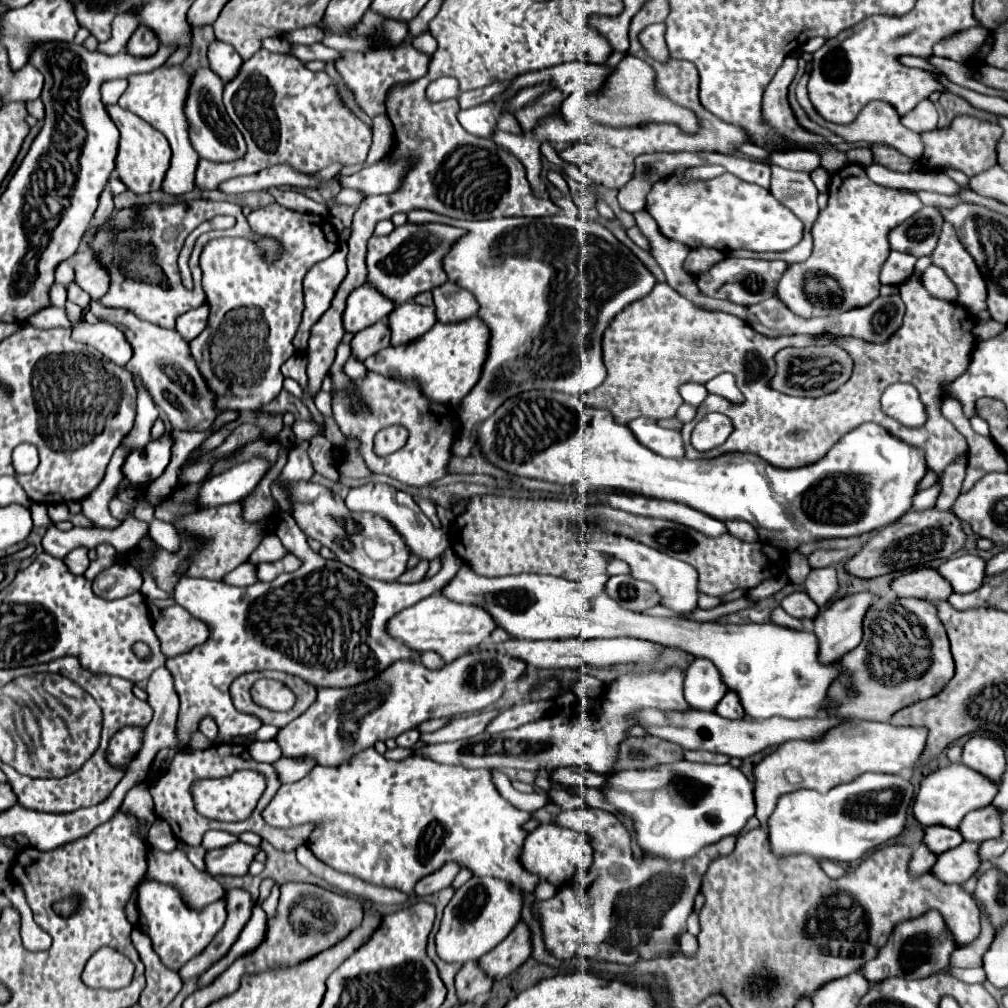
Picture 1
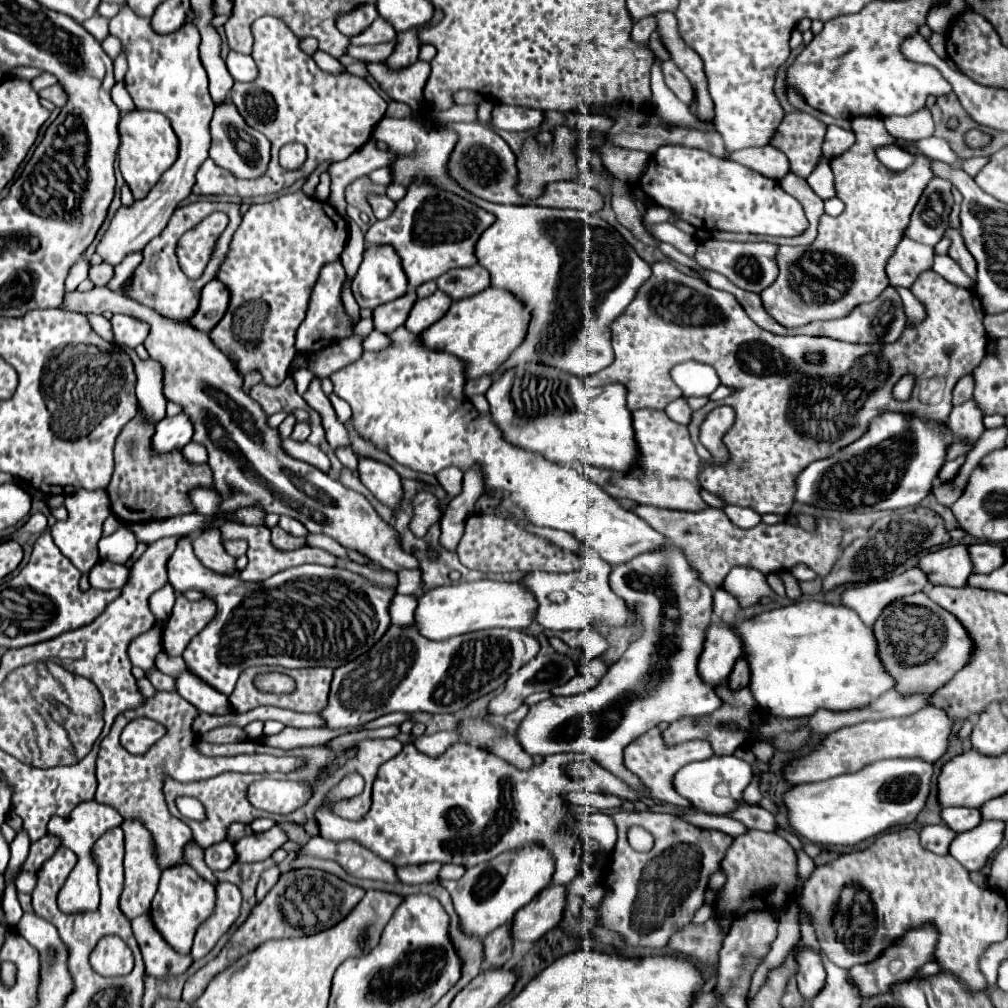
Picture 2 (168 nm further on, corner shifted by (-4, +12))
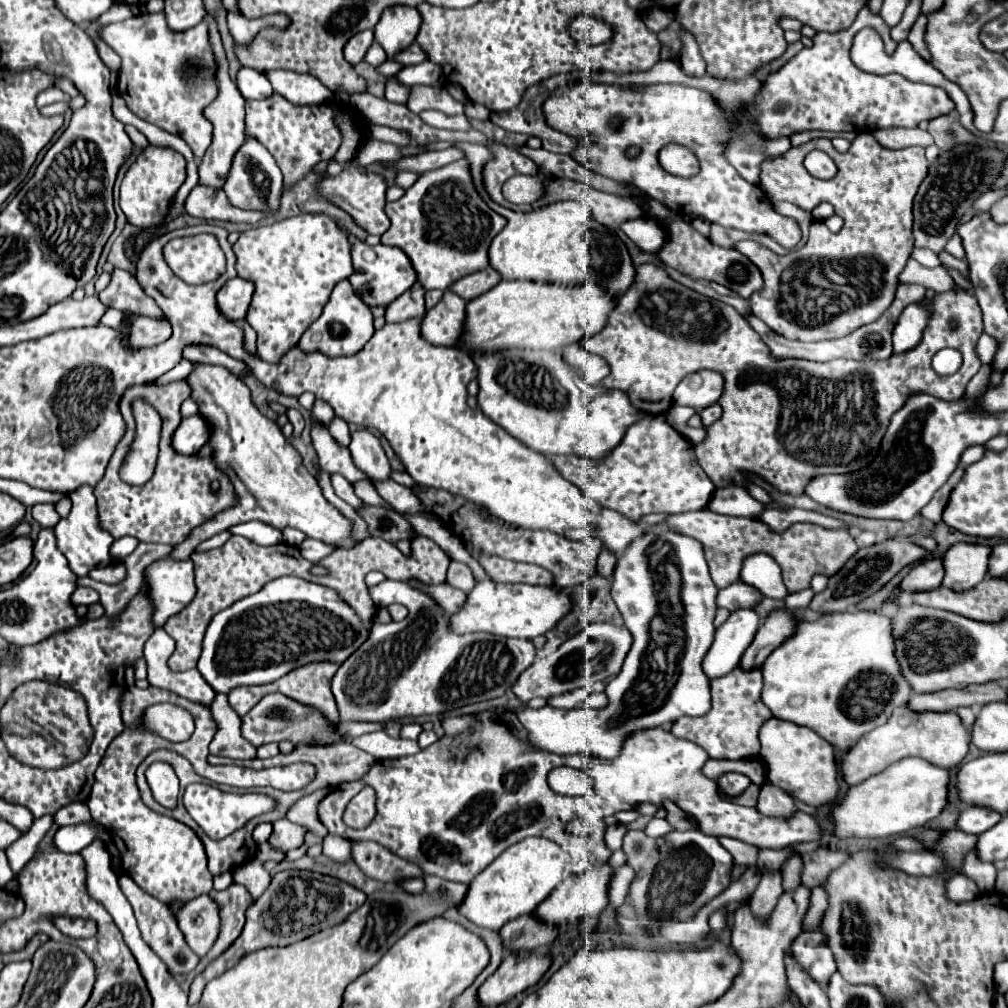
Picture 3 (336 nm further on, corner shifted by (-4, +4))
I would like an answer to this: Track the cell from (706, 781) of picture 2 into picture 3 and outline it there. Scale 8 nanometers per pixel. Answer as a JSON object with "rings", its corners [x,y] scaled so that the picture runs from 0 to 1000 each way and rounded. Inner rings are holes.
{"rings":[[[725,766],[725,768],[717,768],[711,778],[713,778],[713,782],[715,782],[719,788],[723,788],[723,790],[733,790],[735,786],[741,784],[741,780],[745,778],[745,774],[743,774],[739,768],[729,768],[729,766]]]}

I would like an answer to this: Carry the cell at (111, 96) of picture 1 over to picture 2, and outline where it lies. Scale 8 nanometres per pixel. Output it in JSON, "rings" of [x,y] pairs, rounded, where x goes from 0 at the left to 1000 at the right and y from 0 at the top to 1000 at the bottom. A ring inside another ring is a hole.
{"rings":[[[114,81],[114,85],[110,87],[110,97],[112,97],[112,101],[116,103],[116,107],[118,107],[122,113],[124,113],[126,109],[134,107],[134,105],[132,105],[132,99],[130,99],[128,91],[124,89],[124,83],[122,83],[122,81]]]}

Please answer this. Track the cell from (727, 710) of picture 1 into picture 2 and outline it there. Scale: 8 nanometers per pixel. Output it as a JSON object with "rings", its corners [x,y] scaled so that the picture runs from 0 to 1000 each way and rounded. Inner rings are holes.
{"rings":[[[733,653],[731,659],[729,659],[729,663],[727,663],[727,667],[725,667],[725,671],[723,671],[723,675],[721,675],[721,681],[727,683],[727,685],[741,683],[743,681],[743,671],[745,669],[743,669],[741,657],[737,653]]]}

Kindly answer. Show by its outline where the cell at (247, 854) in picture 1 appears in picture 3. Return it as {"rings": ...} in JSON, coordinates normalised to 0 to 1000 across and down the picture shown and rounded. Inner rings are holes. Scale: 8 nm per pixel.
{"rings":[[[279,812],[275,815],[271,815],[271,827],[267,831],[267,835],[271,837],[271,841],[287,845],[291,841],[297,841],[301,837],[303,831],[303,821],[299,821],[297,817],[287,815],[285,812]]]}

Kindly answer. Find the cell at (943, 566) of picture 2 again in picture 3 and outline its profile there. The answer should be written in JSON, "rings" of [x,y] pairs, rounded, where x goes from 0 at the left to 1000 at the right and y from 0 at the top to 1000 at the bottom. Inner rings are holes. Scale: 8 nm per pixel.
{"rings":[[[945,540],[938,552],[938,575],[936,581],[955,587],[969,581],[979,571],[983,542],[977,540]]]}

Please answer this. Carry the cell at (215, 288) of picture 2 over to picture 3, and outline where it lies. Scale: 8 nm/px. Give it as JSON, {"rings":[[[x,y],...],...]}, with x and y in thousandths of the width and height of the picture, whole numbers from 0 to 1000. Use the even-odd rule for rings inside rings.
{"rings":[[[229,276],[223,280],[223,284],[215,290],[215,300],[219,310],[227,315],[227,317],[241,317],[245,312],[245,306],[249,302],[249,294],[251,294],[251,280],[243,278],[243,276]]]}

